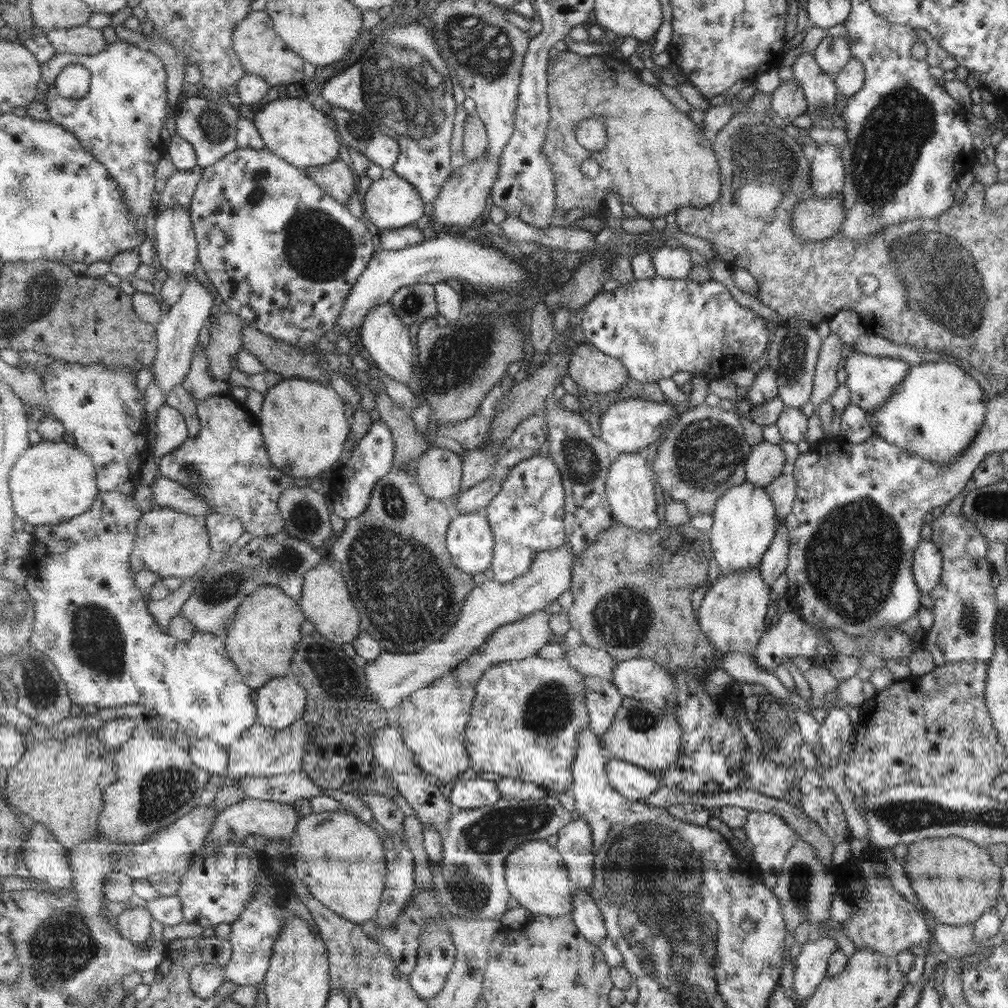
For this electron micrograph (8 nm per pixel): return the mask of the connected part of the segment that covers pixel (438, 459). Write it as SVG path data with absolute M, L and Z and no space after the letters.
M432 446L417 460L415 474L427 495L449 503L460 491L463 471L461 455Z

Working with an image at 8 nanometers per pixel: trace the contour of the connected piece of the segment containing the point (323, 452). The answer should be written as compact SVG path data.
M282 378L279 383L268 389L259 415L259 424L262 427L270 459L277 468L295 478L319 478L329 469L335 468L348 444L350 423L345 416L343 398L331 386L301 379Z

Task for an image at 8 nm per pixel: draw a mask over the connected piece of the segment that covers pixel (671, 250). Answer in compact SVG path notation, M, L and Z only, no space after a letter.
M668 242L652 254L656 275L674 280L689 279L693 259L690 251Z

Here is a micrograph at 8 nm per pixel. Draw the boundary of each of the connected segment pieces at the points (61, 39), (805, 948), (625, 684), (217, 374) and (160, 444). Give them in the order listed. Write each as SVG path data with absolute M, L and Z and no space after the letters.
M81 25L50 30L47 36L57 53L97 55L107 50L107 40L101 29Z
M823 937L816 941L807 940L795 949L792 976L793 998L802 1004L811 997L815 987L825 977L829 955L837 949L833 939Z
M649 659L618 661L612 682L625 697L663 703L678 689L672 673Z
M232 312L224 315L214 313L210 330L212 339L205 352L214 380L227 383L229 373L236 367L231 364L231 356L236 356L244 348L242 332L247 325L245 319Z
M163 405L155 420L155 440L151 445L150 456L157 463L170 452L177 450L190 437L186 418L173 406Z

